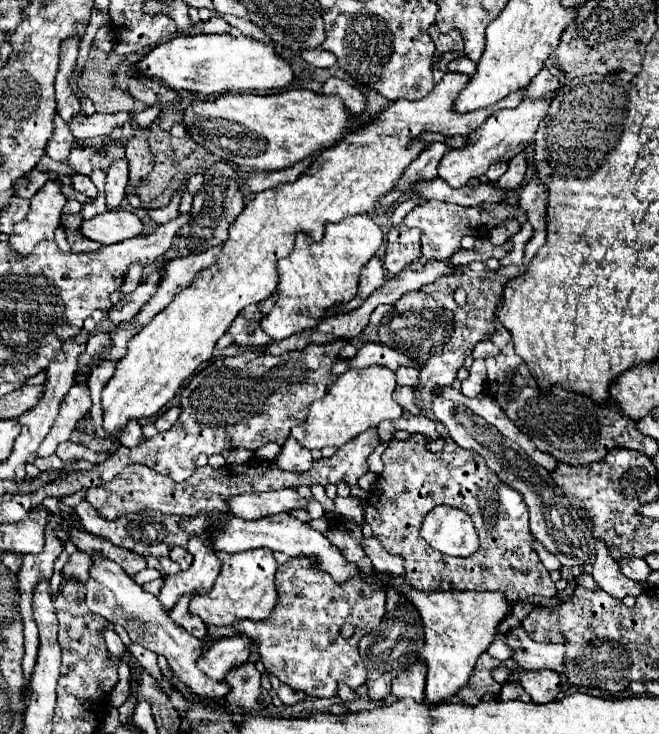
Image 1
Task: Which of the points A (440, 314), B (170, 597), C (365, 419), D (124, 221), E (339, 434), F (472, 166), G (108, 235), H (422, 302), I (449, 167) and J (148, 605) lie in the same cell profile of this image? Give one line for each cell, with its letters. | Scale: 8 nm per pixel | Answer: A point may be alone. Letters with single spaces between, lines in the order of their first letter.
A H
B
C E
D G
F I
J

